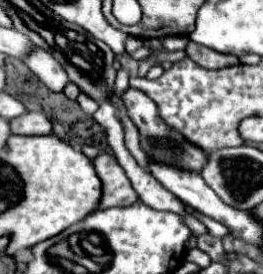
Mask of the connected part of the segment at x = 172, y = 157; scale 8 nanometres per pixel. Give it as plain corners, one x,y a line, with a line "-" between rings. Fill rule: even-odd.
128,89
124,93
124,105
128,109
128,117
132,119
132,123
138,127
140,133
140,149
154,161
160,165
172,165
184,171
192,171
192,173
202,173
204,165
208,163
208,153
204,149
200,149
194,143
188,143
178,131
174,131
170,125
166,125
160,115
158,115
158,107
156,103
146,97
142,91
138,89

